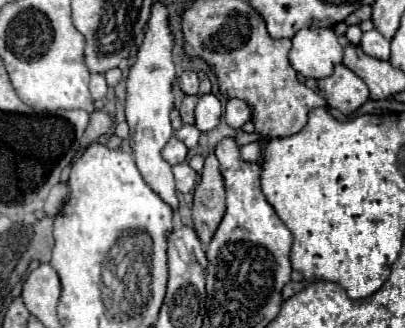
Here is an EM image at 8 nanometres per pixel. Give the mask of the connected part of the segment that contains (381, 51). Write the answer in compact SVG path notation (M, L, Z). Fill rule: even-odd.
M371 29L371 31L363 33L363 39L361 39L359 45L371 57L389 59L389 41L377 29Z

